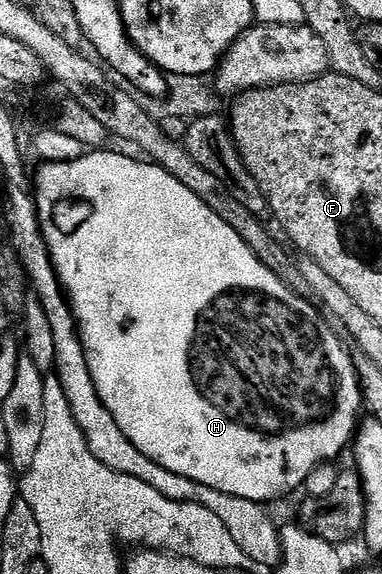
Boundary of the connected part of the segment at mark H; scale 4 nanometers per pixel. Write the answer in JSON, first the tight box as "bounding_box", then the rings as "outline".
{"bounding_box":[35,151,363,503],"outline":[[[89,151],[72,161],[54,159],[38,171],[37,179],[35,175],[39,223],[47,239],[50,259],[73,311],[99,399],[107,411],[111,411],[115,423],[119,423],[123,435],[131,439],[136,449],[175,475],[183,475],[215,491],[258,503],[270,503],[276,497],[285,497],[296,489],[300,490],[317,465],[336,462],[336,457],[348,445],[350,448],[359,428],[363,398],[351,353],[341,346],[332,327],[313,310],[314,302],[290,291],[253,254],[251,247],[243,243],[240,235],[231,231],[231,227],[227,227],[227,223],[223,223],[223,219],[219,219],[219,215],[215,215],[215,211],[211,211],[199,195],[187,191],[175,175],[145,159],[136,161],[121,153],[101,152],[105,151]]]}

